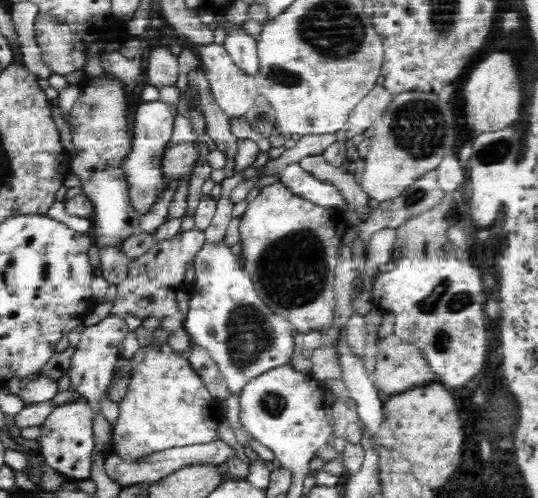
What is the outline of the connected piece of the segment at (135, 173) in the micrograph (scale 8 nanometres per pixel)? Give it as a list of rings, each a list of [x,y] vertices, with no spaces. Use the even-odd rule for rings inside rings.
[[[143,101],[138,104],[133,122],[133,145],[127,160],[123,161],[123,172],[127,175],[128,198],[131,198],[131,207],[139,213],[139,218],[147,214],[156,202],[155,196],[167,186],[167,179],[164,179],[162,171],[162,157],[166,151],[166,144],[171,139],[173,128],[173,115],[169,105],[160,101]]]

